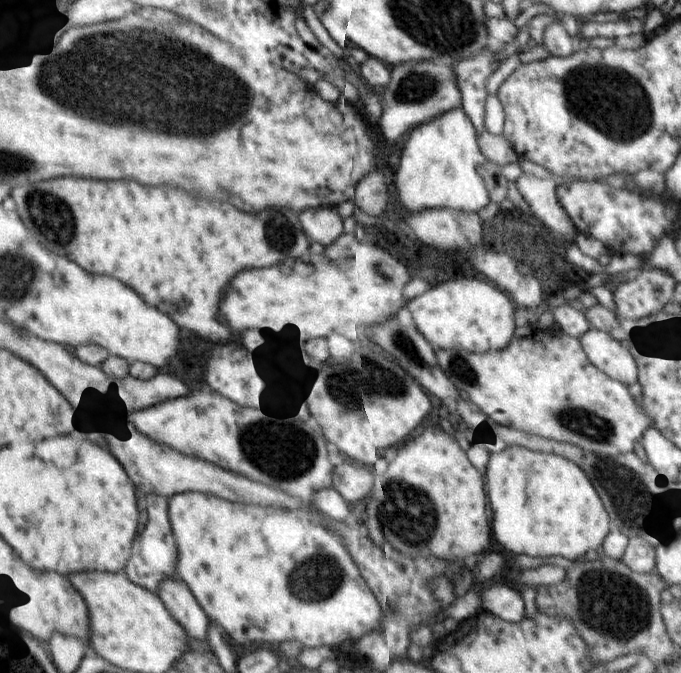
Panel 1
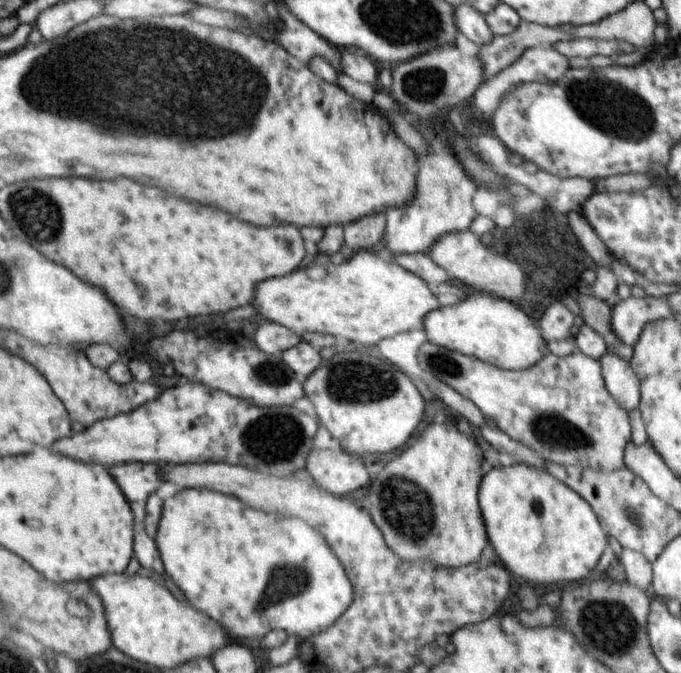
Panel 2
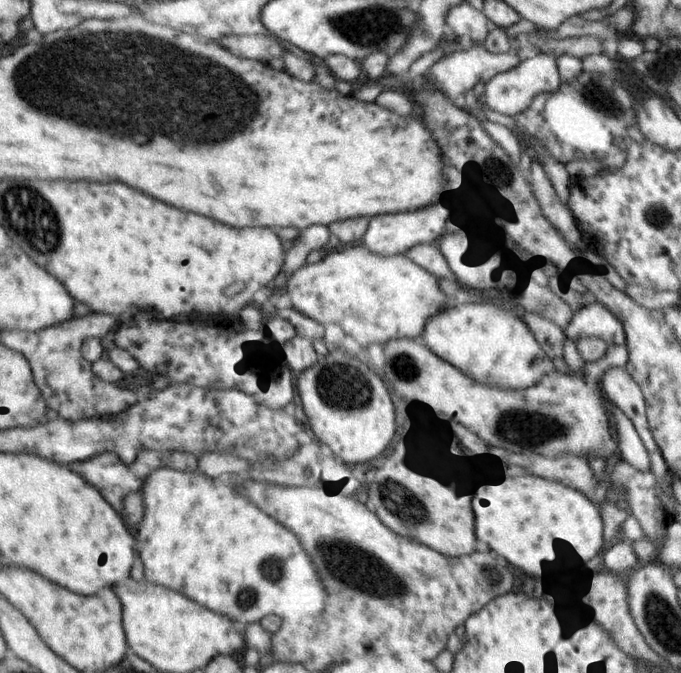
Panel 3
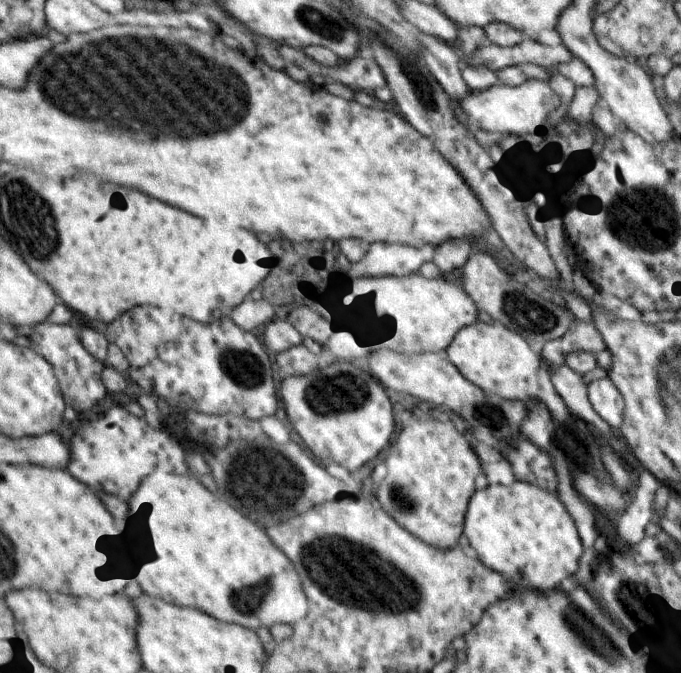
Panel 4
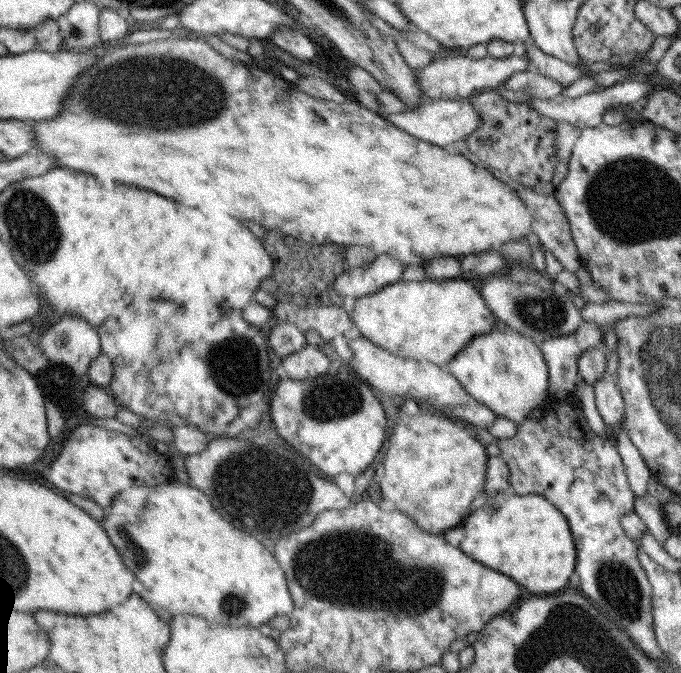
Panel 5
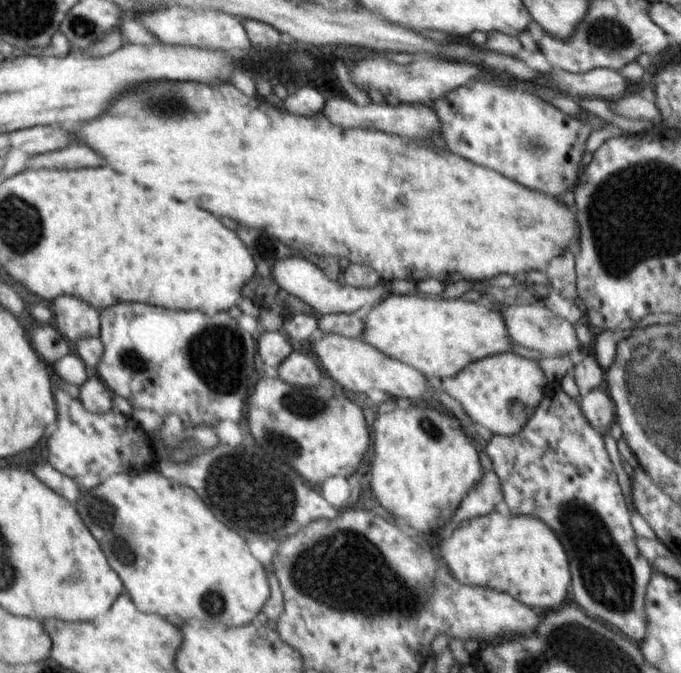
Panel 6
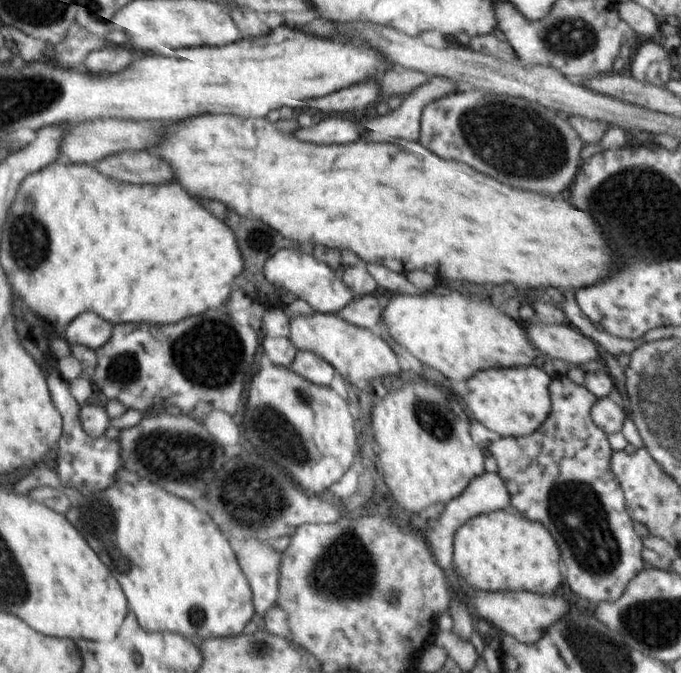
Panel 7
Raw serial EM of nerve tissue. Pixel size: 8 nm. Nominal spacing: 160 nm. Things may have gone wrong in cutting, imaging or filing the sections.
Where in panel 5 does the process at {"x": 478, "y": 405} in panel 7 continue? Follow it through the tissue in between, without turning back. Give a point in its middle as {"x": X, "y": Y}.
{"x": 511, "y": 377}

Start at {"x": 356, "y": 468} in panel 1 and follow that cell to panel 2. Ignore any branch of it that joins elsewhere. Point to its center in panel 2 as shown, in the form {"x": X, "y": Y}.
{"x": 333, "y": 470}

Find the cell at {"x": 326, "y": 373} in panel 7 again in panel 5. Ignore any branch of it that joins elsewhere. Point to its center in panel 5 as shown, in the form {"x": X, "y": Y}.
{"x": 309, "y": 364}

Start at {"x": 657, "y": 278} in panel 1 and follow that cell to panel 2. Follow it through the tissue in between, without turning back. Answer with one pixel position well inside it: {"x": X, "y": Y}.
{"x": 629, "y": 317}

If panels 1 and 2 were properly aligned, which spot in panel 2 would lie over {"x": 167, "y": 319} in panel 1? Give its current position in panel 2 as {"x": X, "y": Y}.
{"x": 170, "y": 316}

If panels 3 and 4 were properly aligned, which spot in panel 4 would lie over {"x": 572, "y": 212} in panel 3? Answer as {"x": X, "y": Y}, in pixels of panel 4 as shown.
{"x": 570, "y": 224}

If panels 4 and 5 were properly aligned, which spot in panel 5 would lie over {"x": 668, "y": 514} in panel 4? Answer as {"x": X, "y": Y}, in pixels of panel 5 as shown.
{"x": 671, "y": 517}

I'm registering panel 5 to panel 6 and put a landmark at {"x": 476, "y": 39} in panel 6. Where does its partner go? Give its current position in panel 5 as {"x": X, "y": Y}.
{"x": 475, "y": 51}

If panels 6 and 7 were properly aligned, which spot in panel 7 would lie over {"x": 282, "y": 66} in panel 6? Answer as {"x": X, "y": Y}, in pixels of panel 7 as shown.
{"x": 298, "y": 71}

